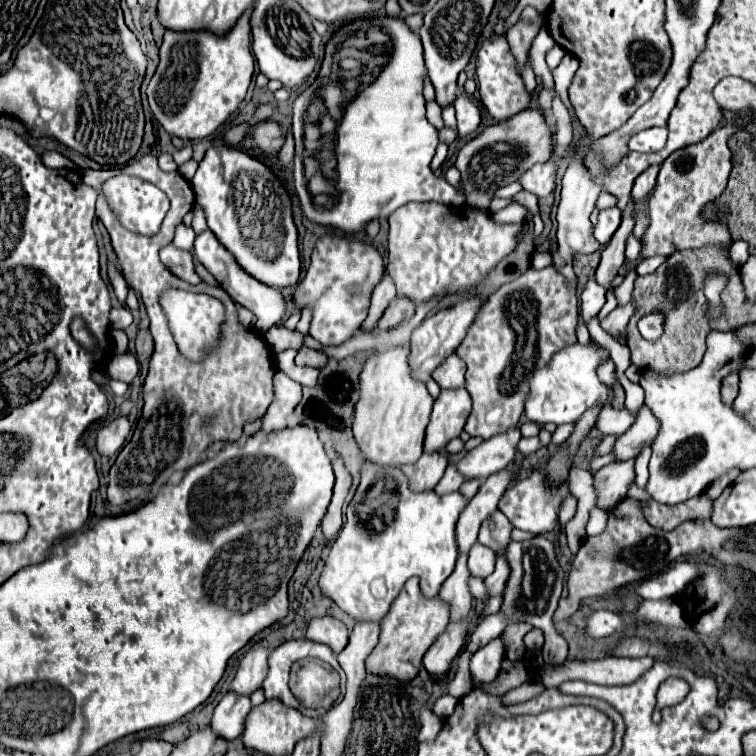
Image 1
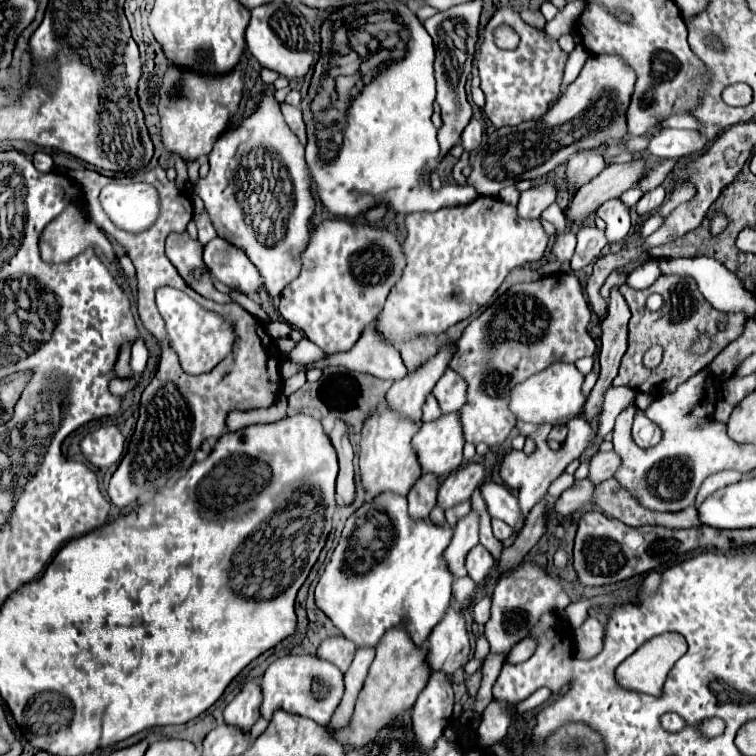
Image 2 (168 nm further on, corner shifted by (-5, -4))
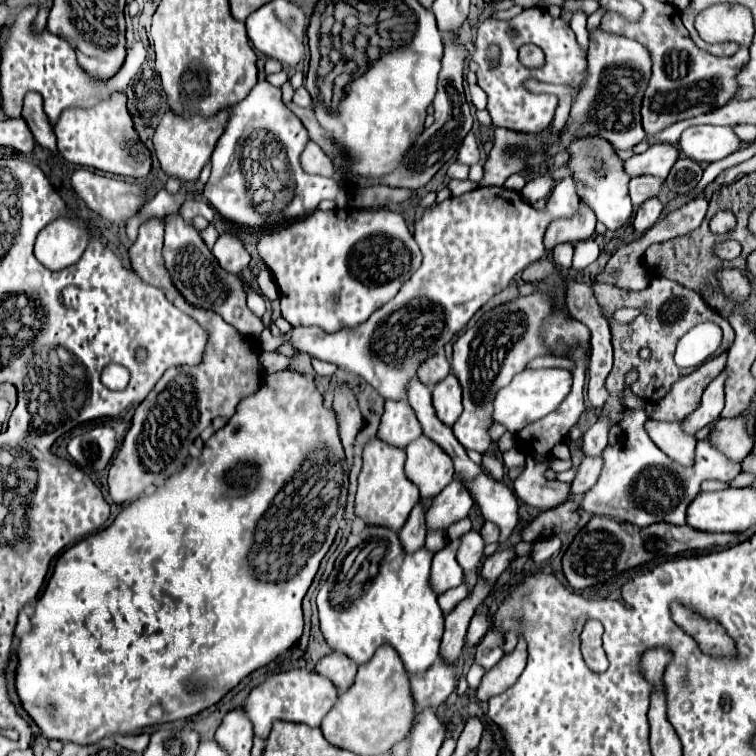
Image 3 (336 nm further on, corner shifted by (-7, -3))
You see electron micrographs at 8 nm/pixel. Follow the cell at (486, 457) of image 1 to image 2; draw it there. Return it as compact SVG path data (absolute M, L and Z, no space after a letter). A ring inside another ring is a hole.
M476 462L462 464L456 472L448 474L448 478L442 482L438 492L438 504L442 508L450 508L466 498L472 496L474 488L482 486L486 478L486 468Z

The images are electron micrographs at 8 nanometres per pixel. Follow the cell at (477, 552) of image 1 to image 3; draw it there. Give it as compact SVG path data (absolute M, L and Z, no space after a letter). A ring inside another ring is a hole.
M468 531L460 537L460 547L456 553L456 559L460 563L460 567L464 571L472 571L478 567L480 559L482 559L482 549L484 549L484 541L480 537L478 531Z

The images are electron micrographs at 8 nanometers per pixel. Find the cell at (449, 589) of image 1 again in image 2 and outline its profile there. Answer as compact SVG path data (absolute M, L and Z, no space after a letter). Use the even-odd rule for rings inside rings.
M452 600L448 612L436 624L428 638L428 666L430 670L442 670L446 674L454 674L456 668L464 668L468 664L470 644L466 620L460 604Z

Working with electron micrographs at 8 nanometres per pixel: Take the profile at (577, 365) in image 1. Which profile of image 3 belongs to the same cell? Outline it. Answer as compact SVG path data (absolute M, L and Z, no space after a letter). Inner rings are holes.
M526 369L514 375L514 379L502 387L494 399L494 413L492 419L504 425L506 431L516 433L524 429L528 423L542 419L544 415L558 409L558 405L566 399L572 387L572 373L566 369Z

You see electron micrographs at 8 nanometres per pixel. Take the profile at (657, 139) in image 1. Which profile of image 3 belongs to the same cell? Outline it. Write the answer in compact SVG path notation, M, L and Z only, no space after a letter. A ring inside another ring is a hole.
M694 125L682 133L678 147L686 157L690 157L698 163L702 163L702 161L714 163L714 161L724 159L730 153L738 151L742 147L742 141L734 133L732 127Z

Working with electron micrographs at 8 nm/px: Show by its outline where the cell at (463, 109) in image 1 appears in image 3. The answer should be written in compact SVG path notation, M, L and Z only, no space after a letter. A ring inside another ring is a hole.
M470 133L470 135L466 135L466 139L464 139L464 143L462 143L460 151L458 151L458 161L460 161L462 165L468 165L468 167L480 161L478 141L476 141L476 137L474 137L472 133Z

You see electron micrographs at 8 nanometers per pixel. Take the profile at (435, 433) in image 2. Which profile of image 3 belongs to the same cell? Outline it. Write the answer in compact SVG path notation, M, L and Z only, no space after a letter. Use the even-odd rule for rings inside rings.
M426 435L410 443L406 447L406 453L406 477L420 489L422 499L432 499L452 481L452 459Z

